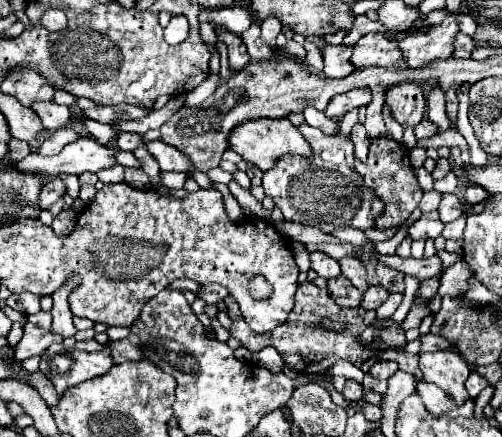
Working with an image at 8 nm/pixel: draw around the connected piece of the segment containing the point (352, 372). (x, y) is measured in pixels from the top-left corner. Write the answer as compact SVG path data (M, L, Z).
M336 362L330 370L328 370L328 374L340 374L340 376L344 376L344 378L356 378L360 384L362 384L362 380L364 380L364 372L356 366L356 364L352 364L352 362Z

